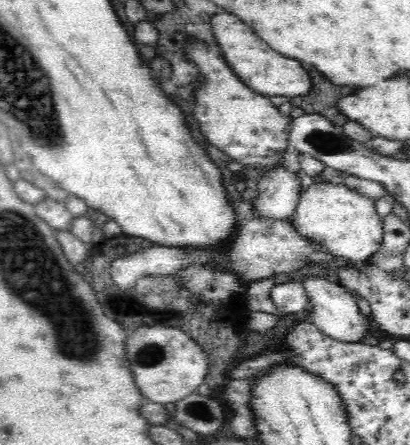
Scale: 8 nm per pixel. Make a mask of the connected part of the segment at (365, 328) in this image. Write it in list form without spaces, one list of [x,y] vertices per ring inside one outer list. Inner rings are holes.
[[[314,273],[305,276],[306,279],[301,283],[309,299],[310,310],[307,319],[310,323],[313,323],[328,337],[342,342],[360,343],[360,339],[364,339],[366,335],[370,336],[368,318],[364,318],[364,315],[360,312],[360,307],[358,307],[355,297],[344,287],[341,287],[335,278],[314,275]]]

